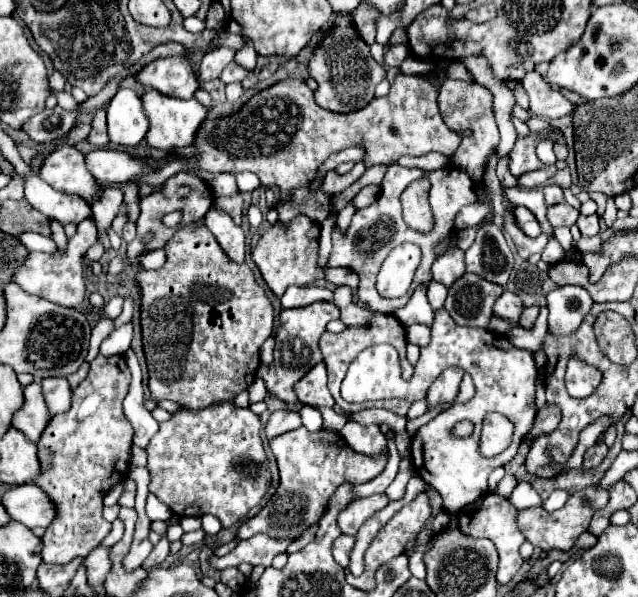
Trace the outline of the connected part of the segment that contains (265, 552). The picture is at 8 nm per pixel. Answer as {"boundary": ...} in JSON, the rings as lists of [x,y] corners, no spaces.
{"boundary":[[[254,535],[246,541],[240,541],[234,551],[230,551],[224,557],[210,557],[210,565],[214,569],[226,569],[226,567],[236,567],[240,563],[250,563],[250,565],[262,565],[268,567],[272,559],[280,553],[286,553],[290,541],[284,539],[270,539],[268,535]]]}

